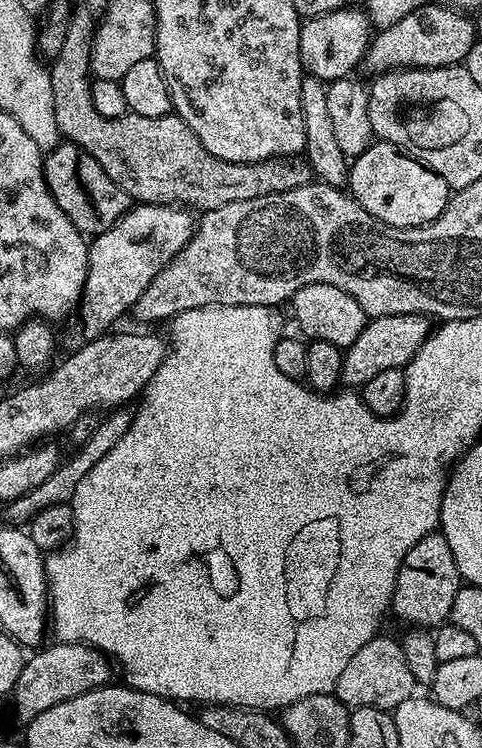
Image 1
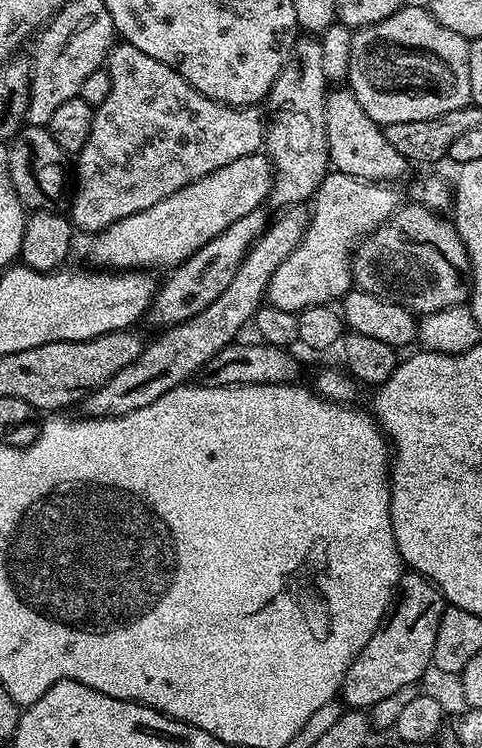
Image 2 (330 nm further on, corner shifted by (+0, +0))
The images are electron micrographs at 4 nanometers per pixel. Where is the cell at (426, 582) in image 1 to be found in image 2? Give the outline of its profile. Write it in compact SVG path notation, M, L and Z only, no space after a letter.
M408 570L396 583L390 611L385 615L379 630L362 646L362 654L354 658L344 679L342 700L349 709L371 710L382 698L402 690L402 686L420 684L424 671L432 668L434 638L438 638L438 622L446 607L440 589L426 577Z

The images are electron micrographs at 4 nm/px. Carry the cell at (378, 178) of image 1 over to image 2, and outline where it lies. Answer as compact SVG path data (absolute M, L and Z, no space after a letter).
M340 86L329 91L326 102L326 134L328 135L328 158L337 172L345 172L359 180L373 182L396 182L410 169L410 162L386 142L383 127L372 121L370 114L362 110L355 96L347 87Z

